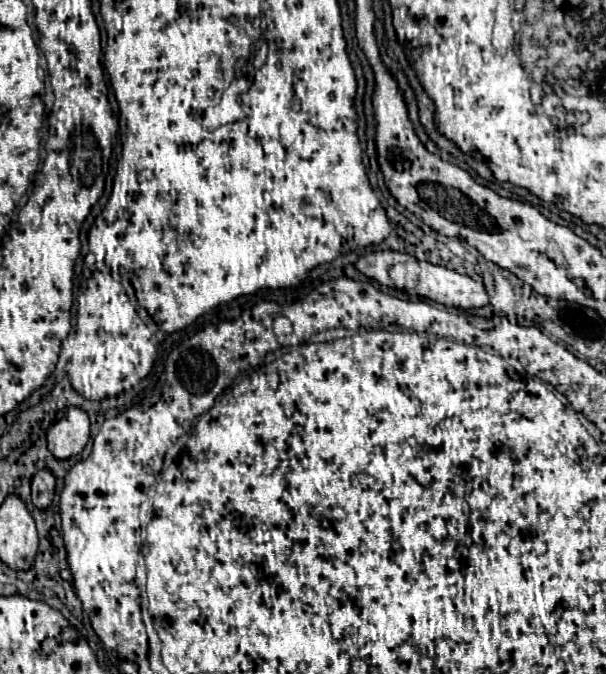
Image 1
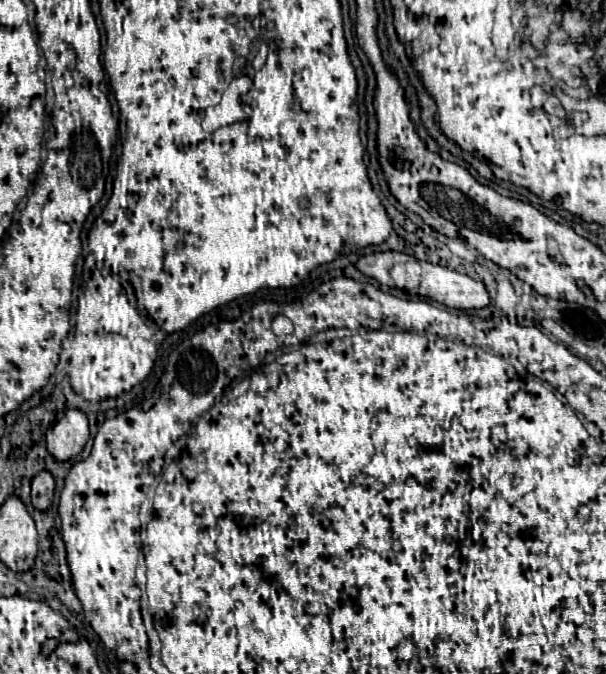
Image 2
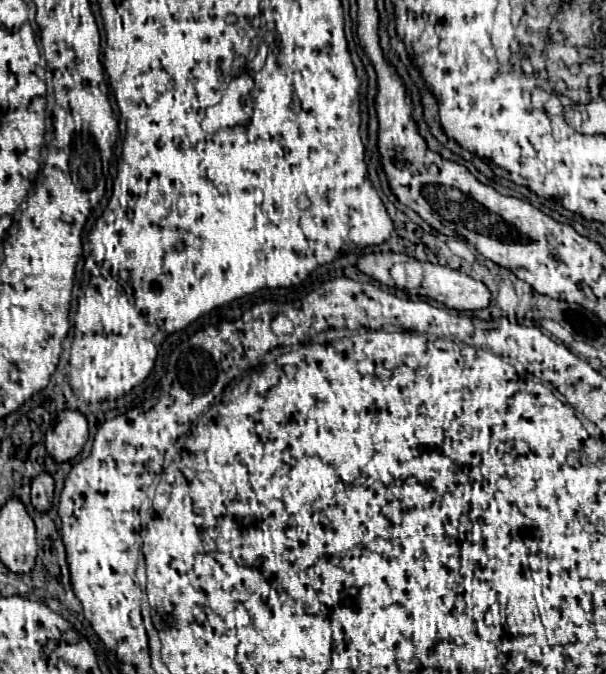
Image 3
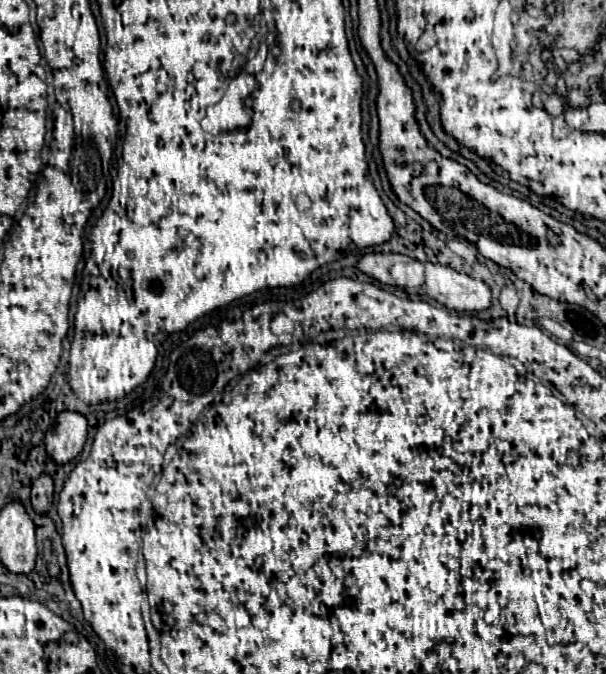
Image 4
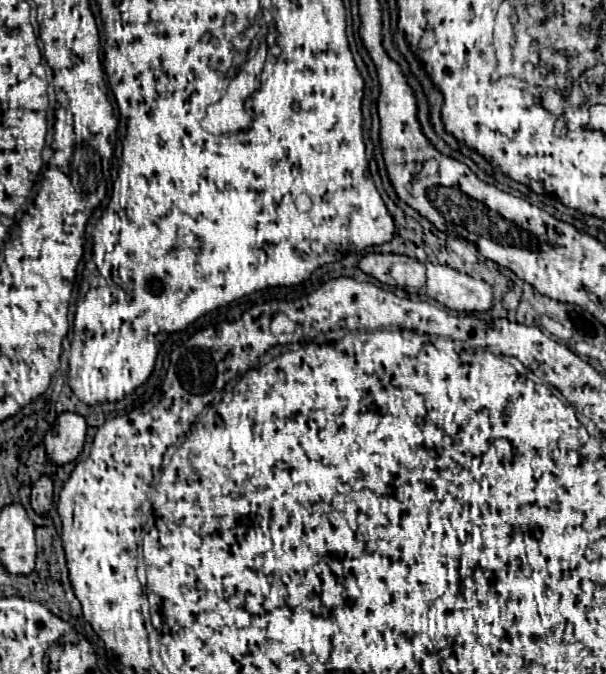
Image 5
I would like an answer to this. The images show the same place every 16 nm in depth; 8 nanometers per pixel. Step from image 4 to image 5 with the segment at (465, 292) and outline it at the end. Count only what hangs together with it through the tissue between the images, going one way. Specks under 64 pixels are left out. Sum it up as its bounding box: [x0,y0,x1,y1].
[418,262,492,312]

